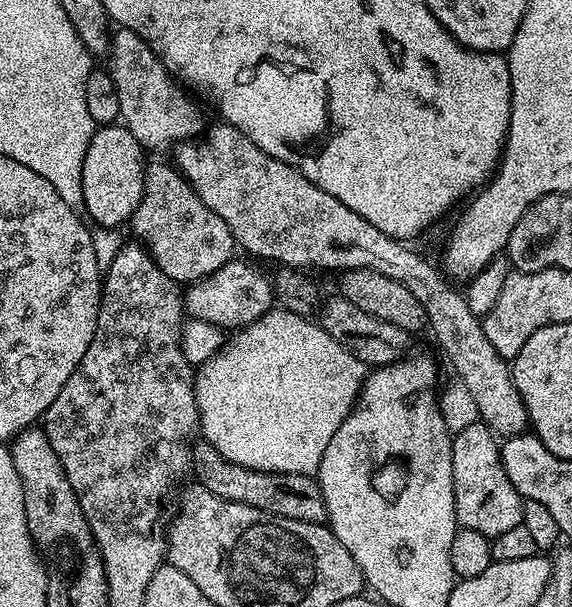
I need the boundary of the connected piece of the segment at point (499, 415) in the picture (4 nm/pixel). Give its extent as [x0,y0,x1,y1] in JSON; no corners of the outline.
[175,122,529,438]

